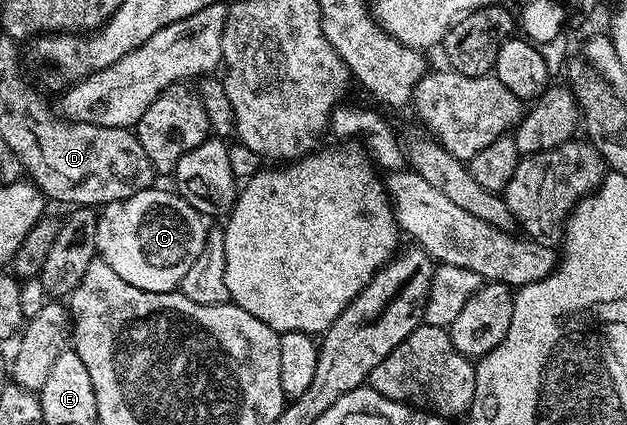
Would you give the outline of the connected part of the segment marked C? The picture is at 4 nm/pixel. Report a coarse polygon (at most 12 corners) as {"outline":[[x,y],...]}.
{"outline":[[174,190],[98,214],[100,260],[131,286],[174,292],[209,232]]}

